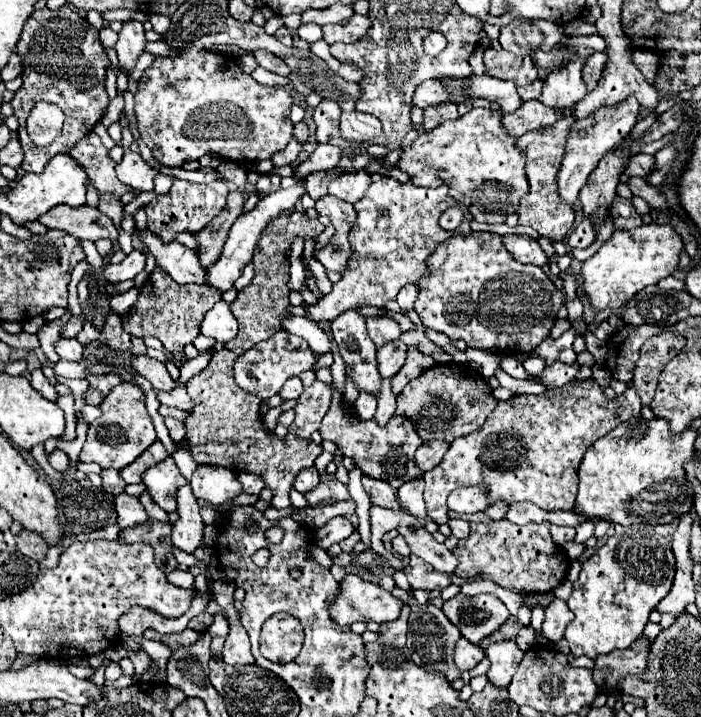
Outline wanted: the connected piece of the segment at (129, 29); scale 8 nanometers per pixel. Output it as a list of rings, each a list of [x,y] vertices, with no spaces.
[[[127,20],[123,22],[123,28],[119,32],[119,40],[115,44],[119,62],[125,70],[131,70],[139,58],[139,54],[143,52],[145,46],[145,30],[143,24],[137,20]]]

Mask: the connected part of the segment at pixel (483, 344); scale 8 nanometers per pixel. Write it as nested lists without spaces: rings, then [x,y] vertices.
[[[471,232],[469,236],[451,236],[441,242],[437,250],[429,256],[431,276],[421,278],[419,296],[415,302],[415,312],[427,328],[447,334],[451,340],[465,340],[469,348],[493,350],[501,354],[529,354],[543,340],[549,338],[551,328],[557,318],[557,310],[563,306],[565,296],[543,268],[533,264],[517,262],[503,246],[501,236],[493,232]]]

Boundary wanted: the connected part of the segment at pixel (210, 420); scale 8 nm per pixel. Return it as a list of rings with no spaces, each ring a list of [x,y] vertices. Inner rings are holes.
[[[221,350],[211,356],[205,370],[193,376],[187,384],[187,392],[193,400],[189,416],[183,420],[185,438],[181,444],[191,452],[197,464],[219,464],[237,472],[253,472],[265,478],[265,484],[273,490],[273,506],[289,506],[289,490],[301,468],[313,466],[313,460],[323,452],[313,440],[303,440],[297,434],[287,434],[285,438],[275,436],[263,424],[259,414],[261,400],[247,390],[239,390],[233,382],[233,362],[237,356],[229,350]]]

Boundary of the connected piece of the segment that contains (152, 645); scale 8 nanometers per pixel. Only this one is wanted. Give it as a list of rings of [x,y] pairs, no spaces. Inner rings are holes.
[[[133,636],[133,640],[135,640],[151,658],[157,660],[157,666],[159,666],[157,680],[159,680],[159,682],[165,682],[165,664],[167,664],[167,660],[169,660],[169,656],[171,656],[171,650],[169,650],[165,644],[157,642],[157,640],[147,640],[147,638],[143,638],[143,636]]]

